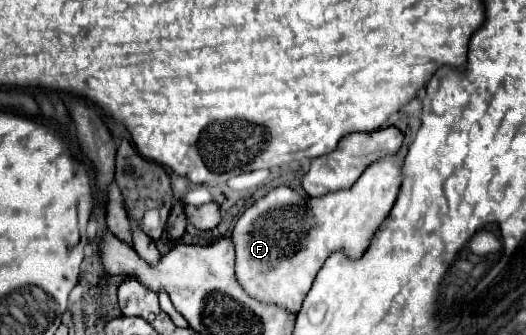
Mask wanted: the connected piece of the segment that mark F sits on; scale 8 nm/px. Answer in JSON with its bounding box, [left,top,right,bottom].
[231,155,403,313]

